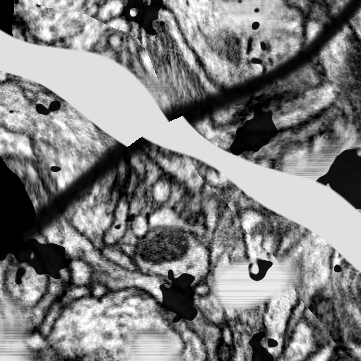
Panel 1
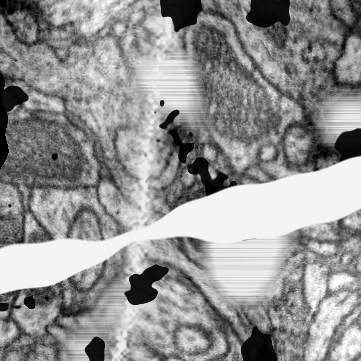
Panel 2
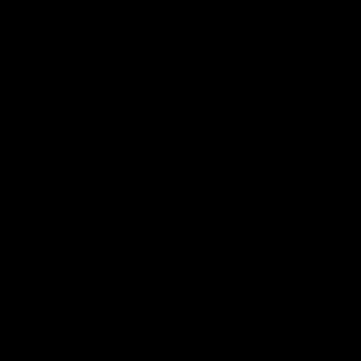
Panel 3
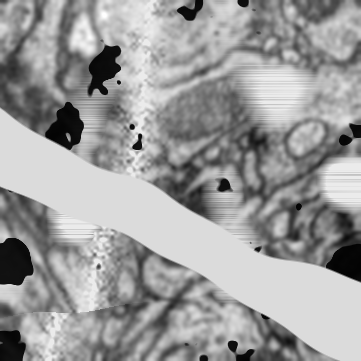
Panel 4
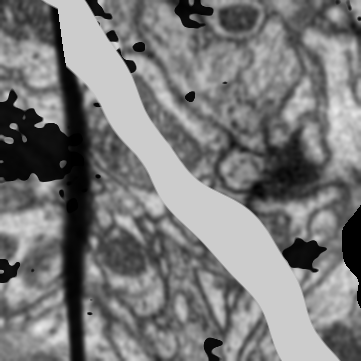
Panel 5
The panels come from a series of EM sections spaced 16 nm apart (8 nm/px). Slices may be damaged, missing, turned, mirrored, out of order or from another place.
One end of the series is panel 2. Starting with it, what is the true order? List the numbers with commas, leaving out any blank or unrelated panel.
2, 1, 4, 5

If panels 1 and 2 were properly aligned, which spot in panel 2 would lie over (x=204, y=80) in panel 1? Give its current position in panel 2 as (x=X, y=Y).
(x=258, y=77)

